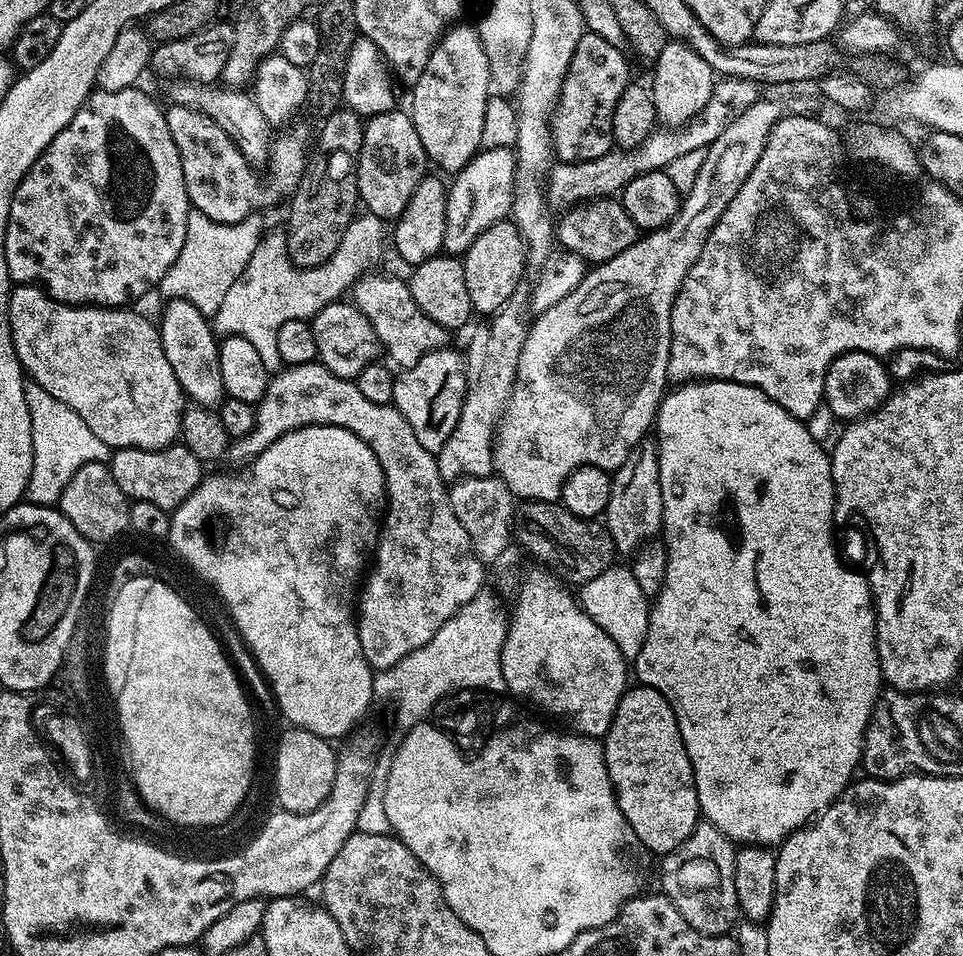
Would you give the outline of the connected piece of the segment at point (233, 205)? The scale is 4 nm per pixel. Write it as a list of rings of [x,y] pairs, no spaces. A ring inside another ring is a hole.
[[[175,104],[166,112],[170,126],[170,138],[178,146],[182,162],[182,178],[186,182],[188,203],[195,211],[206,214],[219,224],[237,224],[248,216],[263,213],[275,202],[276,196],[291,197],[304,177],[304,170],[310,159],[310,144],[304,141],[300,132],[280,136],[271,141],[272,192],[264,180],[255,172],[253,165],[238,150],[238,146],[214,121],[203,112],[195,112],[185,104]]]

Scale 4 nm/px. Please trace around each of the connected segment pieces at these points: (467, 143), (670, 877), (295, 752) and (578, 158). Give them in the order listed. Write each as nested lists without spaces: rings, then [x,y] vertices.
[[[459,24],[449,27],[436,41],[422,70],[422,78],[418,78],[418,82],[410,88],[410,115],[414,130],[418,130],[418,138],[422,138],[429,161],[435,167],[437,164],[441,173],[447,174],[461,172],[481,151],[484,144],[483,122],[486,121],[489,99],[490,66],[487,65],[479,34],[472,24]]]
[[[707,822],[697,823],[695,830],[690,834],[690,838],[686,838],[686,842],[682,842],[682,846],[678,846],[673,852],[667,853],[663,857],[664,860],[660,864],[660,884],[663,895],[670,898],[670,902],[674,902],[674,906],[678,910],[678,914],[682,914],[682,918],[686,918],[686,922],[690,922],[690,926],[699,932],[705,932],[707,936],[723,936],[733,931],[734,925],[738,920],[738,909],[736,906],[736,891],[734,890],[734,870],[736,869],[736,853],[737,849],[734,847],[733,841],[724,837],[719,830],[712,824]]]
[[[295,726],[284,730],[278,737],[278,772],[274,776],[279,807],[285,812],[312,812],[330,794],[336,777],[338,752],[322,736],[315,736],[305,728]]]
[[[585,31],[578,42],[552,118],[552,144],[556,147],[557,161],[577,164],[602,158],[613,151],[614,106],[618,106],[622,90],[630,83],[624,54],[621,49],[610,46],[606,38],[598,38],[593,32]]]

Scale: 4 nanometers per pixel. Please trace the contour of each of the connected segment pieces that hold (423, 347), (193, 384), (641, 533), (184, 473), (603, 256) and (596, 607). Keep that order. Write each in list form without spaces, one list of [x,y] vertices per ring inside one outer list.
[[[376,275],[361,276],[350,289],[350,300],[368,319],[370,326],[374,326],[374,334],[378,334],[381,349],[386,356],[388,352],[387,359],[397,369],[403,370],[414,366],[414,362],[418,362],[418,358],[422,358],[427,352],[443,348],[449,343],[449,329],[438,326],[431,318],[422,314],[403,279],[399,280],[396,276]]]
[[[172,298],[169,301],[160,320],[158,319],[160,341],[166,354],[166,362],[170,362],[170,370],[174,370],[178,386],[193,405],[215,409],[226,399],[217,333],[209,317],[203,316],[198,306],[179,298]]]
[[[655,443],[637,444],[636,449],[626,458],[626,462],[622,462],[622,466],[616,469],[612,476],[610,502],[602,520],[612,539],[612,547],[617,553],[635,553],[645,547],[643,544],[655,532],[657,535],[661,531],[664,522],[664,503]]]
[[[173,442],[166,448],[117,448],[111,453],[110,467],[114,482],[118,482],[129,501],[154,502],[154,506],[169,510],[175,510],[182,502],[186,502],[188,495],[199,486],[202,479],[201,460],[190,454],[190,450],[180,442]]]
[[[597,198],[573,204],[555,221],[554,240],[565,252],[578,254],[593,265],[613,260],[638,239],[636,223],[626,214],[623,203],[616,198]]]
[[[613,566],[598,574],[598,578],[590,578],[590,582],[579,585],[578,603],[599,628],[610,634],[614,646],[618,646],[625,661],[635,661],[646,642],[650,599],[635,582],[631,569]]]

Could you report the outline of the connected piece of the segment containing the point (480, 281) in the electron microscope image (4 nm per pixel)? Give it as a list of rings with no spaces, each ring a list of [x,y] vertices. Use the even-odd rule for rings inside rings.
[[[511,219],[499,220],[490,226],[490,230],[482,230],[482,234],[474,238],[468,251],[463,253],[462,263],[466,274],[466,291],[470,293],[473,309],[477,313],[494,314],[525,279],[524,240]]]

